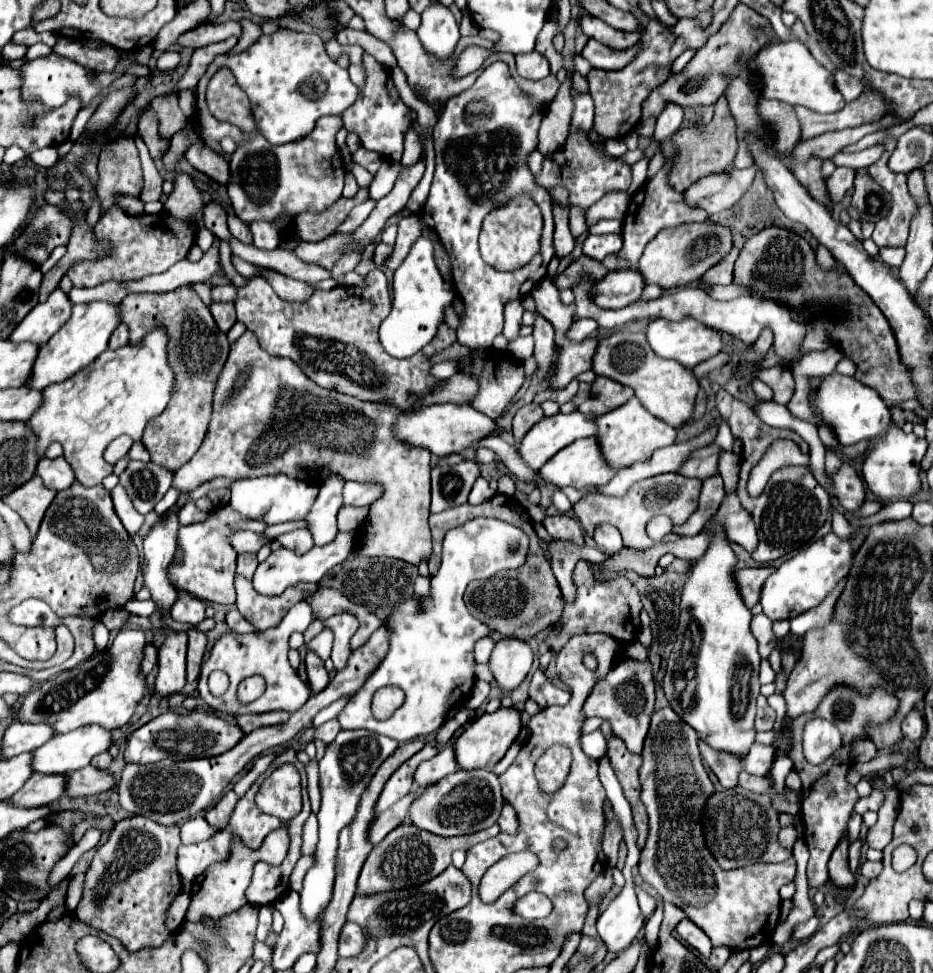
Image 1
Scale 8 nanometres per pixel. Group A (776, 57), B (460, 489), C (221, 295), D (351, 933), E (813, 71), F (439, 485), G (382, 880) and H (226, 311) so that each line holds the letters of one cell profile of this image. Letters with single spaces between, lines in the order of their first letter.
A E
B F
C
D
G
H

